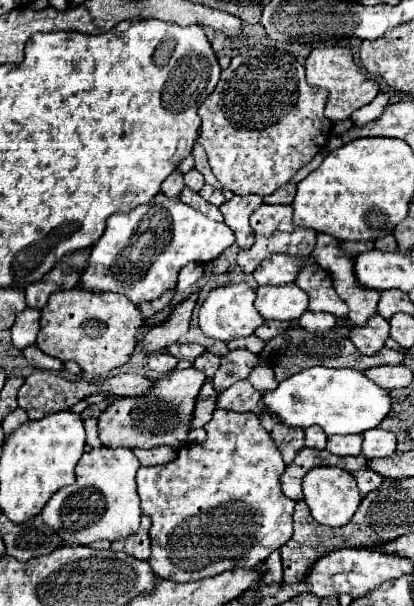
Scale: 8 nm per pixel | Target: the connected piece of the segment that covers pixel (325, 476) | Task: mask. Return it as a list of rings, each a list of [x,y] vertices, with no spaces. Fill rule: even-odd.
[[[316,467],[310,473],[306,473],[304,477],[304,501],[310,507],[312,517],[320,523],[320,525],[330,525],[330,527],[342,527],[346,525],[352,515],[358,509],[358,503],[362,499],[354,477],[338,467]]]

